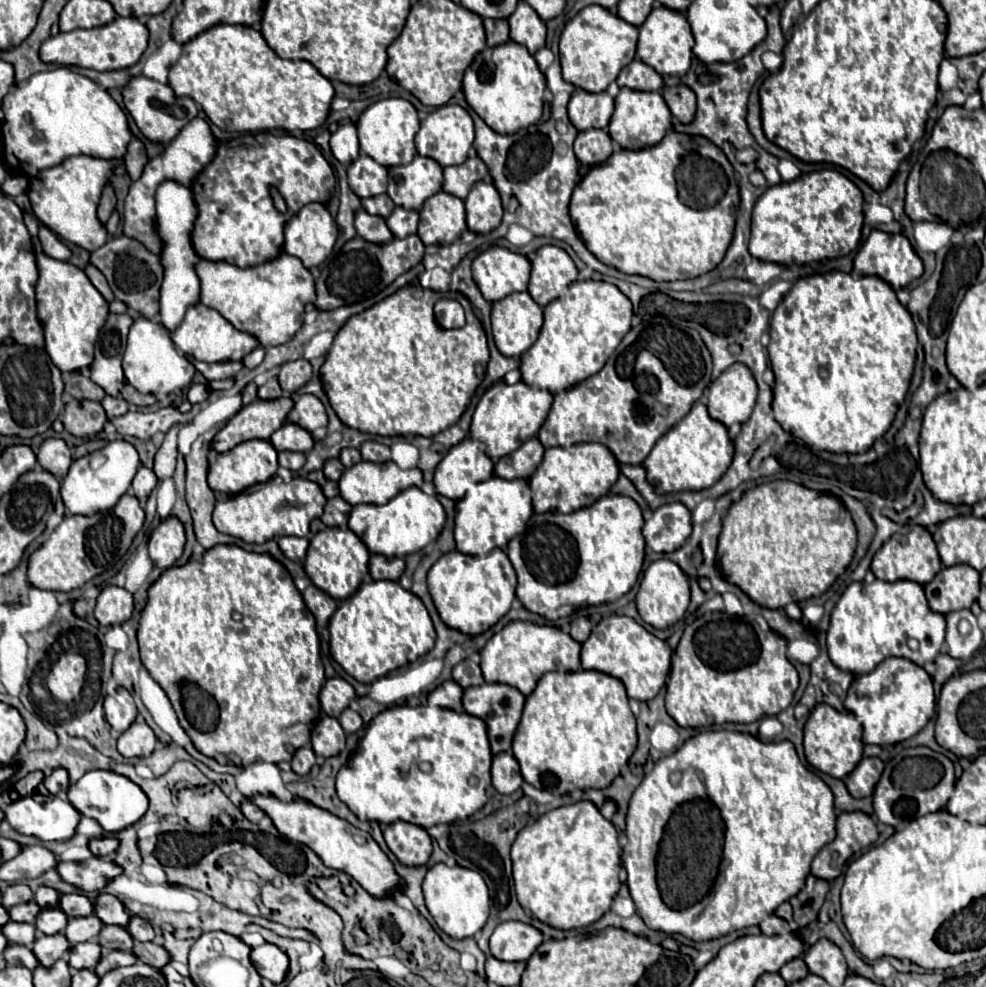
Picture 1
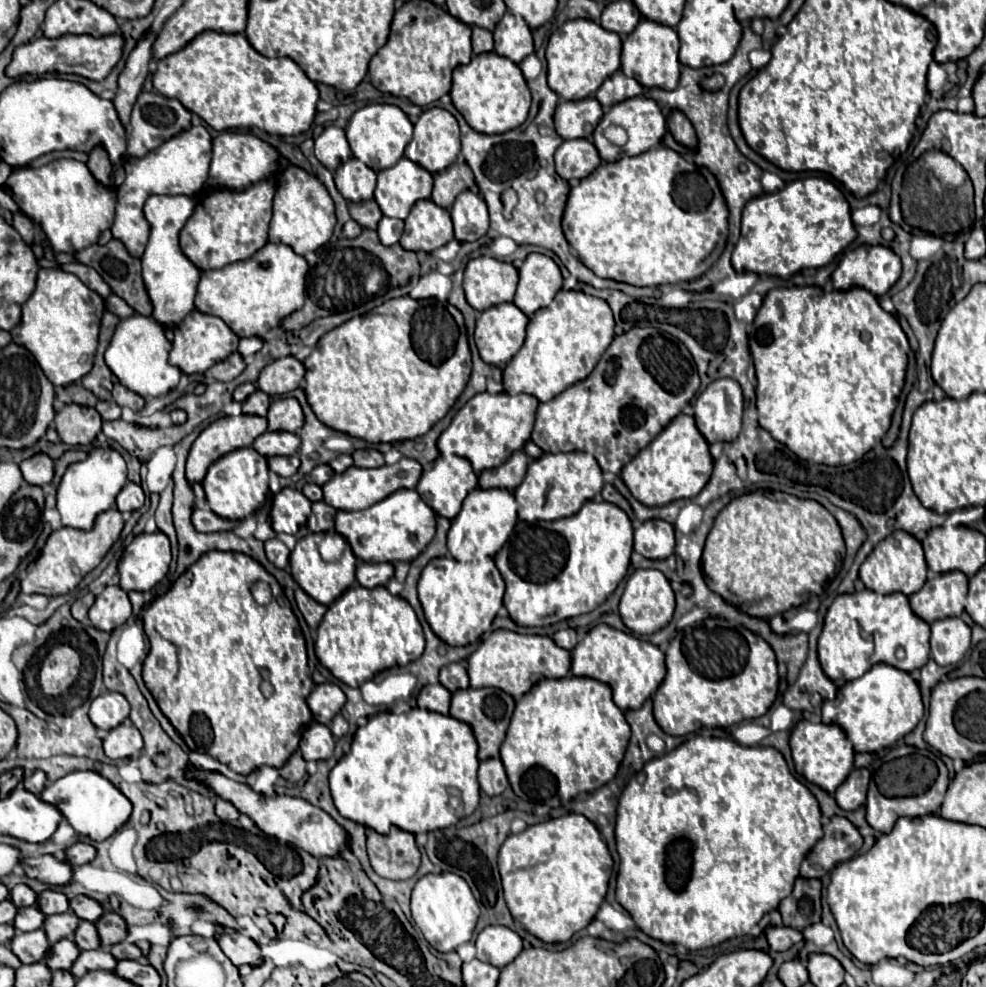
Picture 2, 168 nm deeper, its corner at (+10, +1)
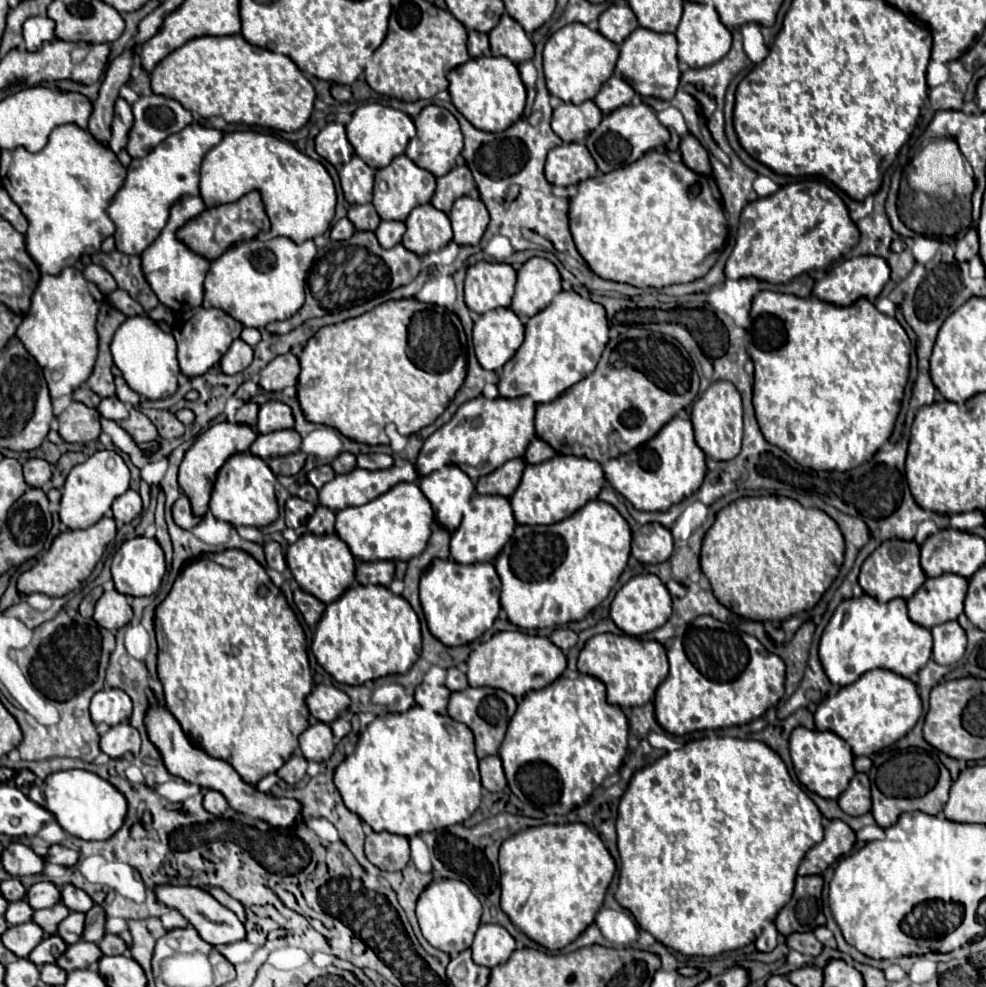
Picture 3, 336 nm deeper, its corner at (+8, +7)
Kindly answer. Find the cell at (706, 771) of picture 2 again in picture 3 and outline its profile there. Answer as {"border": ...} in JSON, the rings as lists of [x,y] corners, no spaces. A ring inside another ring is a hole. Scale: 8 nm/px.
{"border":[[[705,737],[701,741],[691,741],[677,751],[671,751],[657,759],[653,765],[643,767],[637,771],[621,797],[617,810],[617,847],[621,855],[621,871],[619,871],[619,887],[615,899],[621,907],[629,909],[637,921],[637,925],[651,933],[659,943],[665,947],[681,953],[681,955],[701,955],[701,957],[715,957],[725,951],[741,949],[753,943],[763,927],[771,923],[781,907],[791,899],[797,867],[803,855],[823,839],[823,817],[817,805],[807,797],[807,793],[791,779],[785,763],[781,757],[765,743],[751,741],[751,739],[733,739],[733,737]]]}

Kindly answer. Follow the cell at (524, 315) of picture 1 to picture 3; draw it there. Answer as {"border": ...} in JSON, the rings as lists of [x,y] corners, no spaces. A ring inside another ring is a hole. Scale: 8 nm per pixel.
{"border":[[[507,307],[483,313],[473,325],[473,347],[483,369],[499,371],[515,355],[521,343],[523,323]]]}

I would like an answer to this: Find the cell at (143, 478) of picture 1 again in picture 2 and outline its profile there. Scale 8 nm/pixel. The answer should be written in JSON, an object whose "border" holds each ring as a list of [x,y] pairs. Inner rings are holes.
{"border":[[[129,481],[129,483],[121,489],[121,493],[117,495],[117,509],[119,509],[121,513],[131,513],[131,511],[143,507],[143,501],[145,501],[145,495],[143,495],[141,485]]]}

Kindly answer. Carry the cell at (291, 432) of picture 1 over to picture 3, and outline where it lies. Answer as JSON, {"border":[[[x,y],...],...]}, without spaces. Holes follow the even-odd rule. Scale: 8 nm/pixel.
{"border":[[[283,429],[283,431],[273,431],[267,435],[259,435],[249,451],[261,459],[271,459],[271,457],[281,457],[295,453],[301,445],[301,437],[295,429]]]}

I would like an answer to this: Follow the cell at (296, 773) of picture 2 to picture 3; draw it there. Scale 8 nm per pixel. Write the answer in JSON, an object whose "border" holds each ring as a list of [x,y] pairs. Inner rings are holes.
{"border":[[[295,753],[291,755],[291,759],[277,771],[277,775],[289,783],[289,785],[295,785],[299,783],[303,777],[305,777],[305,771],[307,771],[307,759],[301,755],[301,753]]]}

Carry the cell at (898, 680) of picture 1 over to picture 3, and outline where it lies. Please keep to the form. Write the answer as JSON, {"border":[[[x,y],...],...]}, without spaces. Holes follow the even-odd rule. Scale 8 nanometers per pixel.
{"border":[[[873,669],[819,703],[815,711],[815,727],[839,735],[849,743],[853,755],[873,755],[905,737],[921,717],[921,709],[921,699],[913,681],[887,669]]]}

